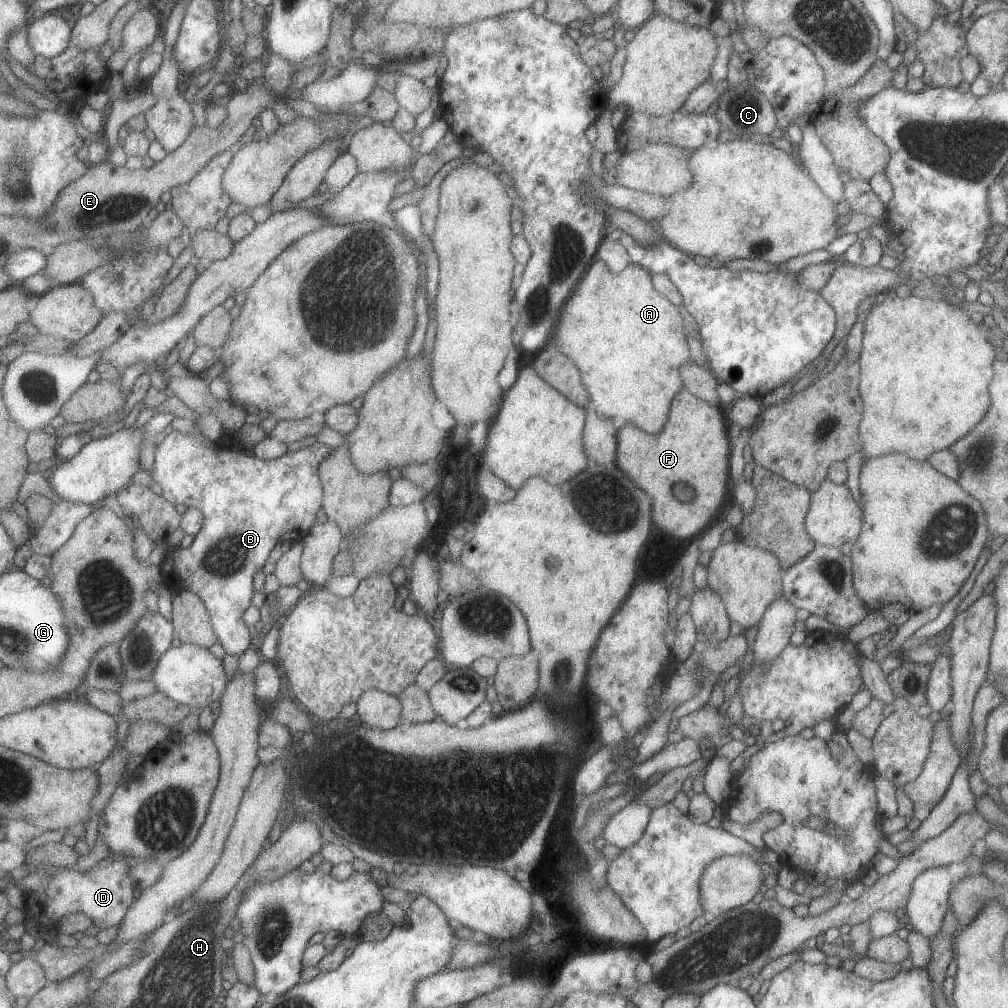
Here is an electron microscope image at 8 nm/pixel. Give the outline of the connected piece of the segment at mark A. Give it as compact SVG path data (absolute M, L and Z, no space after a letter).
M596 259L585 274L586 278L581 278L562 314L554 343L582 366L585 388L588 388L600 416L620 416L626 422L636 422L644 432L656 434L666 424L672 398L682 390L678 368L691 361L682 316L668 298L654 289L652 274L640 264L628 264L622 272L615 274L602 260Z

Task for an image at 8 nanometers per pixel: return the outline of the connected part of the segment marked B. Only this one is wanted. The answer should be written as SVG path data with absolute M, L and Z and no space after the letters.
M180 430L173 431L169 436L161 438L157 442L157 447L155 451L155 462L154 470L152 470L153 480L158 483L162 488L162 495L170 500L172 503L180 504L183 503L191 509L200 508L204 514L206 514L206 522L204 522L204 529L200 534L195 538L195 542L191 547L186 549L170 549L169 553L174 558L174 575L180 579L182 586L186 590L193 591L195 594L198 594L203 600L208 610L210 610L213 624L220 638L222 646L226 649L226 653L232 656L242 656L252 646L252 630L250 626L244 622L244 614L248 612L248 608L251 608L254 605L254 596L256 596L256 574L262 571L264 566L268 564L274 548L280 543L285 541L290 541L293 544L304 541L304 538L319 523L318 522L318 511L320 508L325 506L325 484L321 478L321 465L322 462L326 461L326 458L332 454L334 447L326 446L326 444L318 444L312 446L306 446L297 452L291 452L272 461L266 461L255 456L254 453L246 450L245 444L238 438L238 435L235 433L226 433L226 436L222 440L214 442L210 440L208 436L203 434L190 434L190 432L181 432Z

